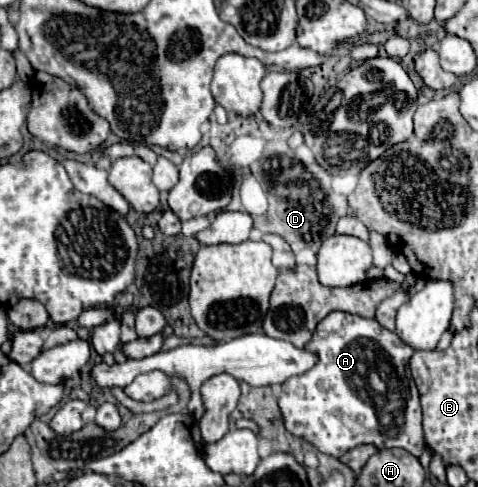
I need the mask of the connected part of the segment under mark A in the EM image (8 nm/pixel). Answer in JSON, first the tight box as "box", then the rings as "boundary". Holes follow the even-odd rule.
{"box":[279,311,425,457],"boundary":[[[333,311],[327,315],[327,319],[323,319],[317,325],[313,341],[305,349],[315,351],[319,355],[319,363],[307,373],[289,379],[281,387],[281,395],[279,395],[279,407],[289,433],[293,433],[295,437],[303,437],[311,445],[315,445],[321,453],[333,457],[341,457],[343,453],[347,453],[349,449],[361,443],[373,443],[379,449],[401,447],[415,457],[421,455],[425,447],[423,427],[421,427],[421,405],[419,405],[419,393],[413,389],[413,381],[409,379],[409,359],[413,355],[413,349],[407,343],[403,343],[393,331],[381,327],[375,319]],[[371,373],[379,375],[379,379],[385,383],[387,387],[385,393],[375,393],[371,389],[369,385]],[[357,419],[361,421],[359,427],[355,423]]]}

